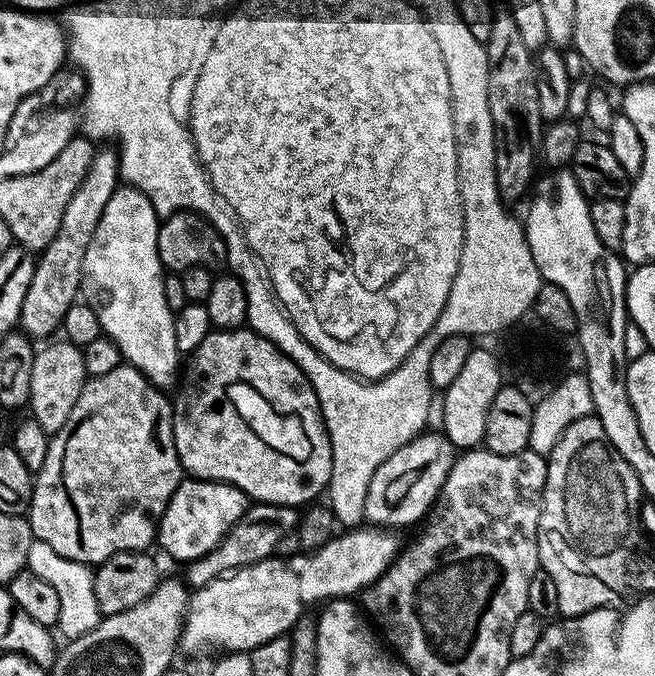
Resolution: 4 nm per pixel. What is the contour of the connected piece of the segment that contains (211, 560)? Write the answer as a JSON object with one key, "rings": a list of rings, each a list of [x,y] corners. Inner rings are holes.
{"rings":[[[253,503],[240,521],[224,535],[222,542],[214,546],[214,550],[202,554],[202,558],[193,560],[187,565],[187,587],[192,590],[201,588],[219,580],[222,576],[238,571],[239,568],[269,559],[276,551],[278,538],[282,538],[282,534],[293,531],[297,523],[298,512],[293,505]]]}

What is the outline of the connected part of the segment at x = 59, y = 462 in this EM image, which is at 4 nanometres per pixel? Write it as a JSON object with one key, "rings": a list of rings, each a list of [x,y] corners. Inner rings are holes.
{"rings":[[[127,362],[120,363],[108,374],[89,379],[70,414],[70,418],[66,418],[66,426],[62,426],[62,430],[58,430],[49,439],[46,462],[42,462],[42,470],[35,473],[32,486],[32,503],[28,505],[26,513],[26,519],[32,525],[32,534],[35,539],[46,542],[46,546],[50,546],[50,550],[62,554],[64,558],[70,558],[74,562],[89,566],[99,566],[119,552],[138,552],[147,549],[149,547],[147,544],[151,540],[153,543],[157,539],[158,525],[162,514],[166,510],[174,490],[178,490],[182,479],[180,455],[176,449],[174,430],[172,429],[173,401],[169,397],[167,400],[164,396],[167,395],[161,389],[154,387],[137,368],[132,367]]]}

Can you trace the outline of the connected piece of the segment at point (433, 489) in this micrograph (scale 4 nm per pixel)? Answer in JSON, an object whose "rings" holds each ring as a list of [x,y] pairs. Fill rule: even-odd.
{"rings":[[[421,434],[406,446],[399,448],[370,478],[370,490],[366,490],[364,519],[369,525],[384,530],[397,530],[407,524],[419,525],[432,511],[440,491],[444,489],[446,478],[458,455],[448,437],[443,434],[428,436]]]}

